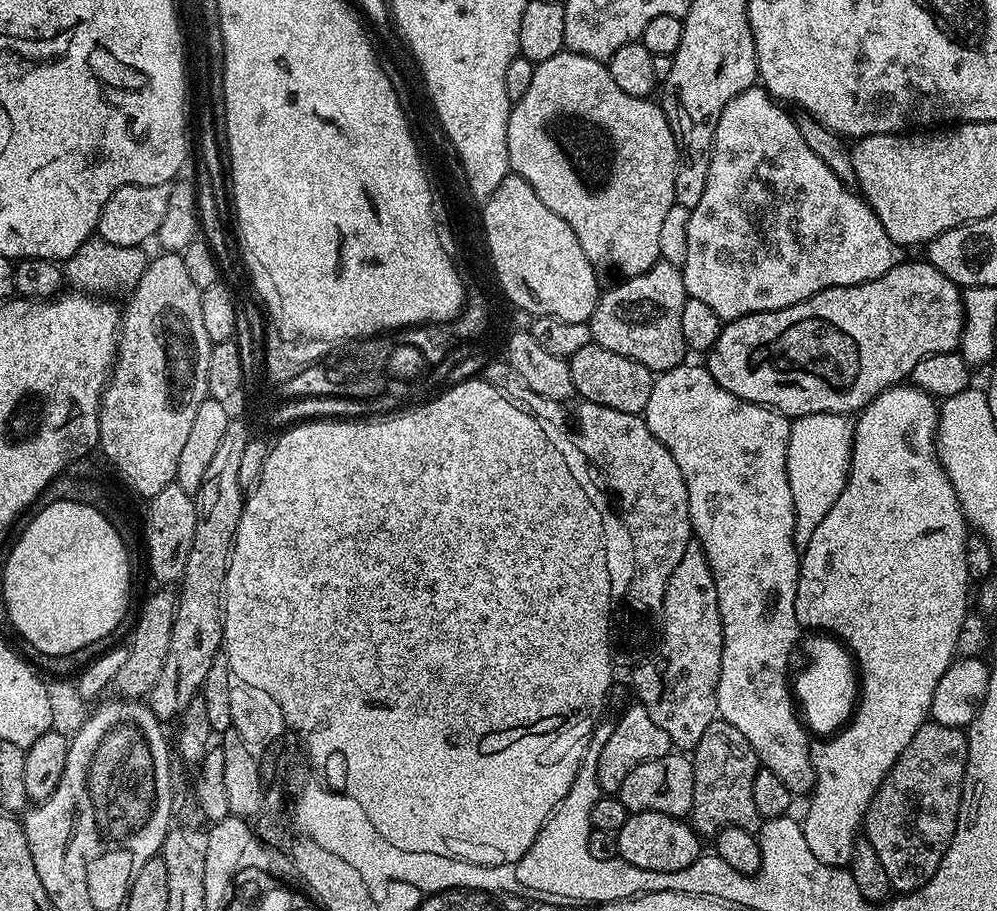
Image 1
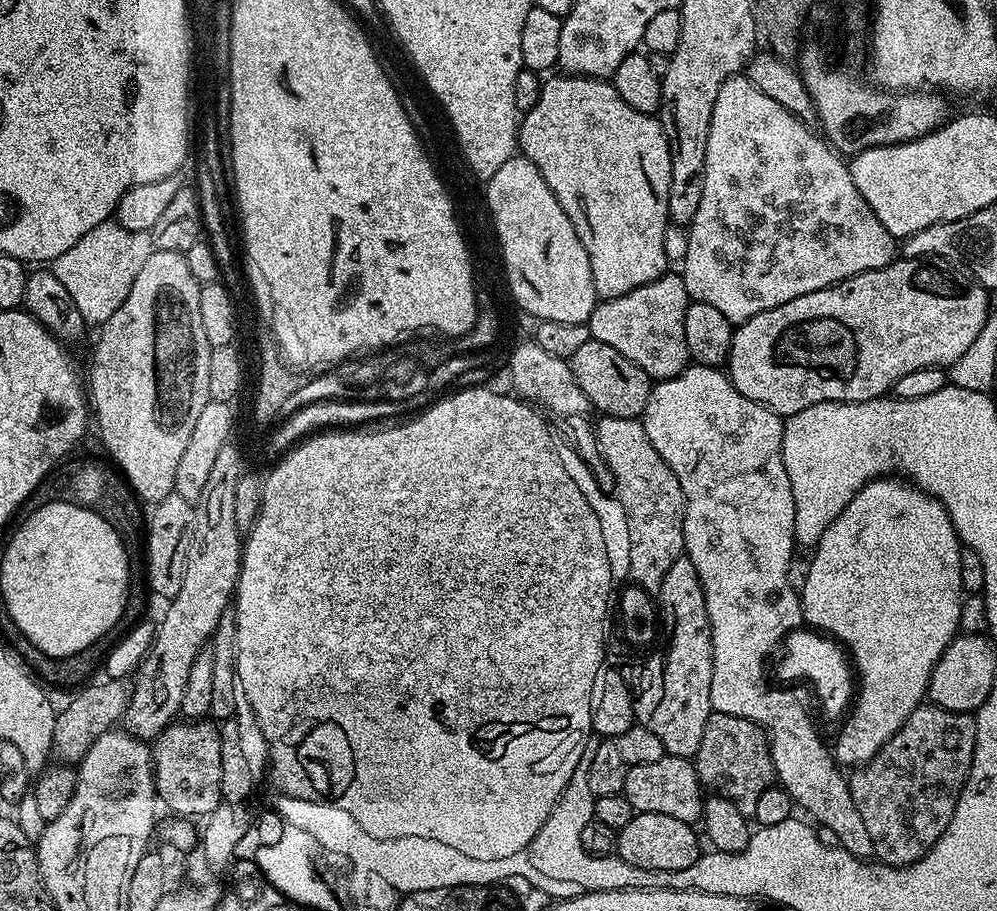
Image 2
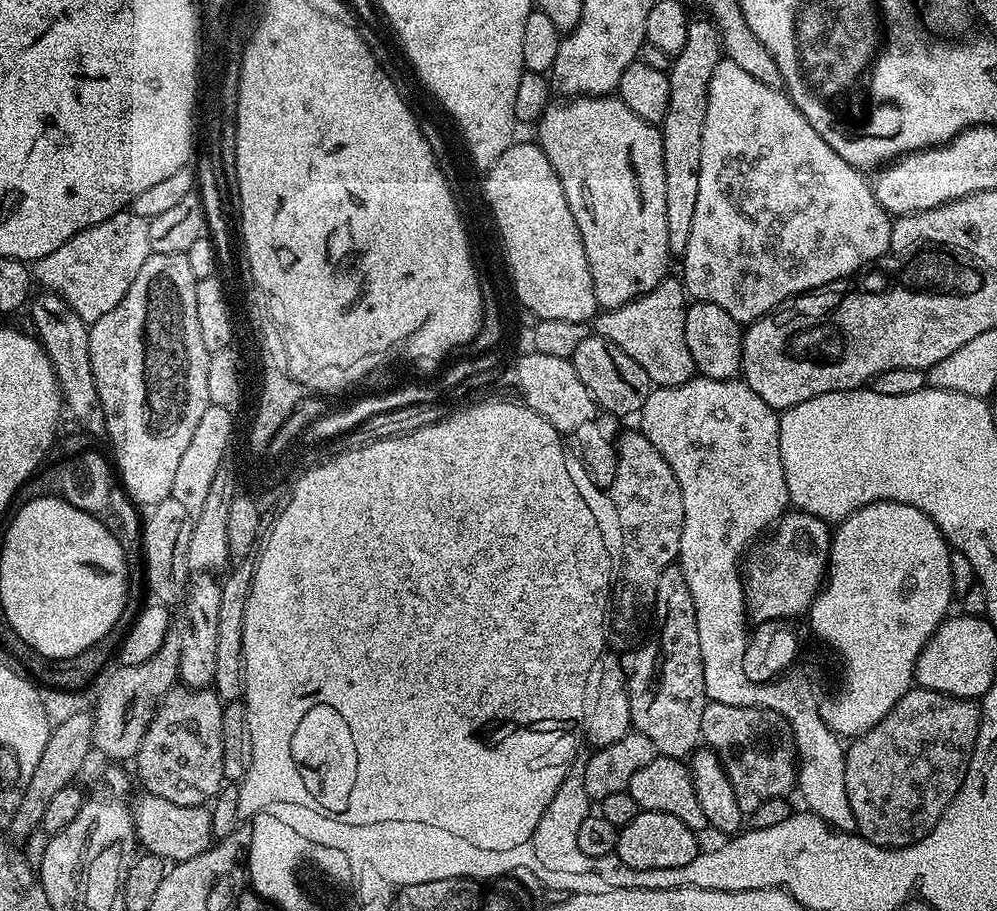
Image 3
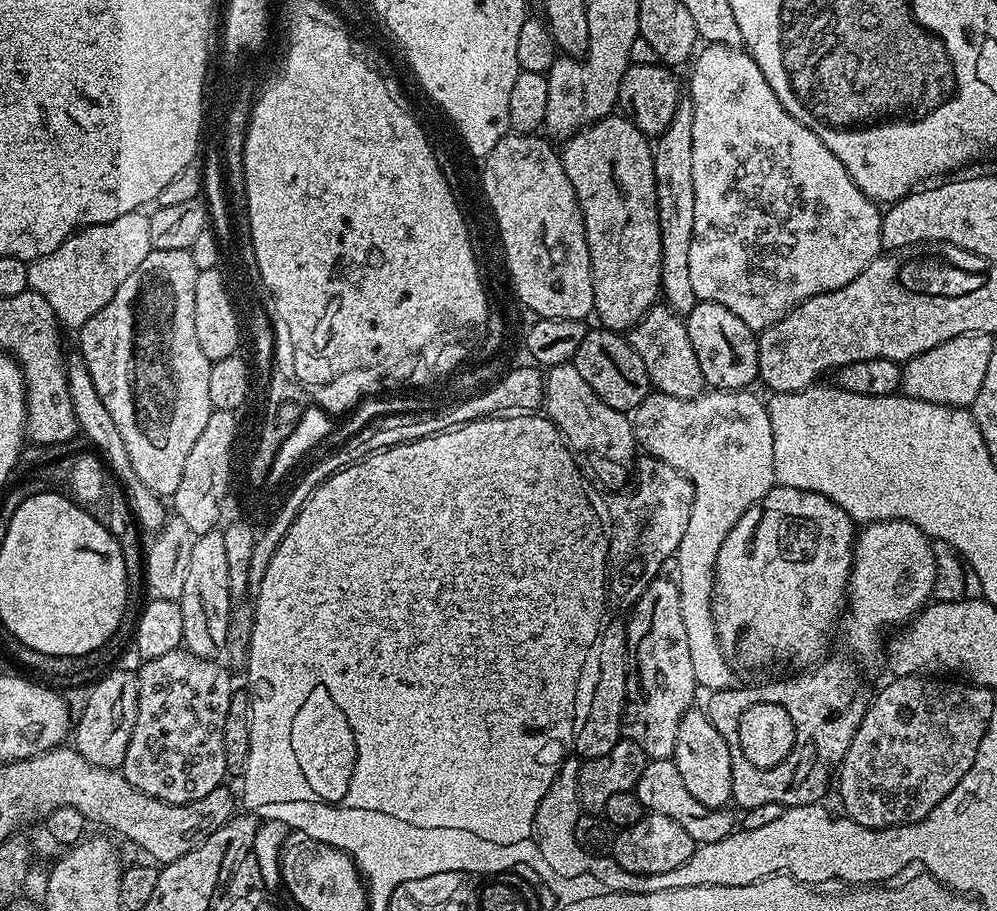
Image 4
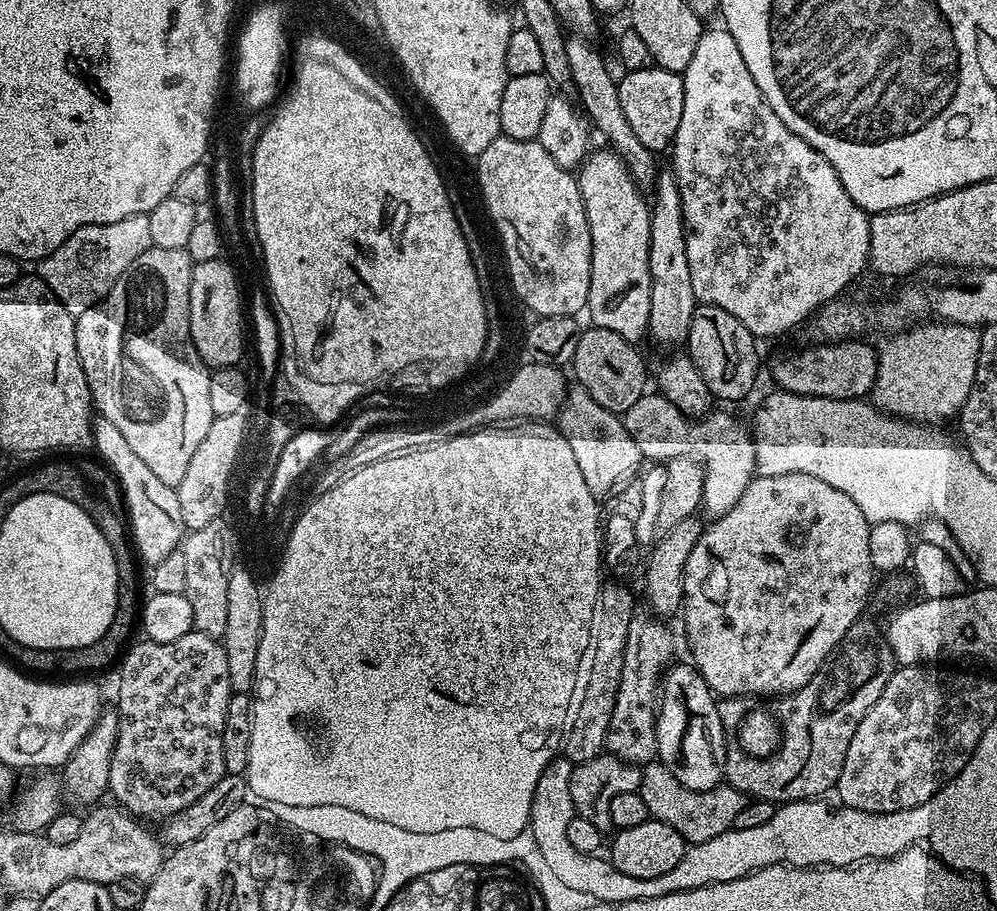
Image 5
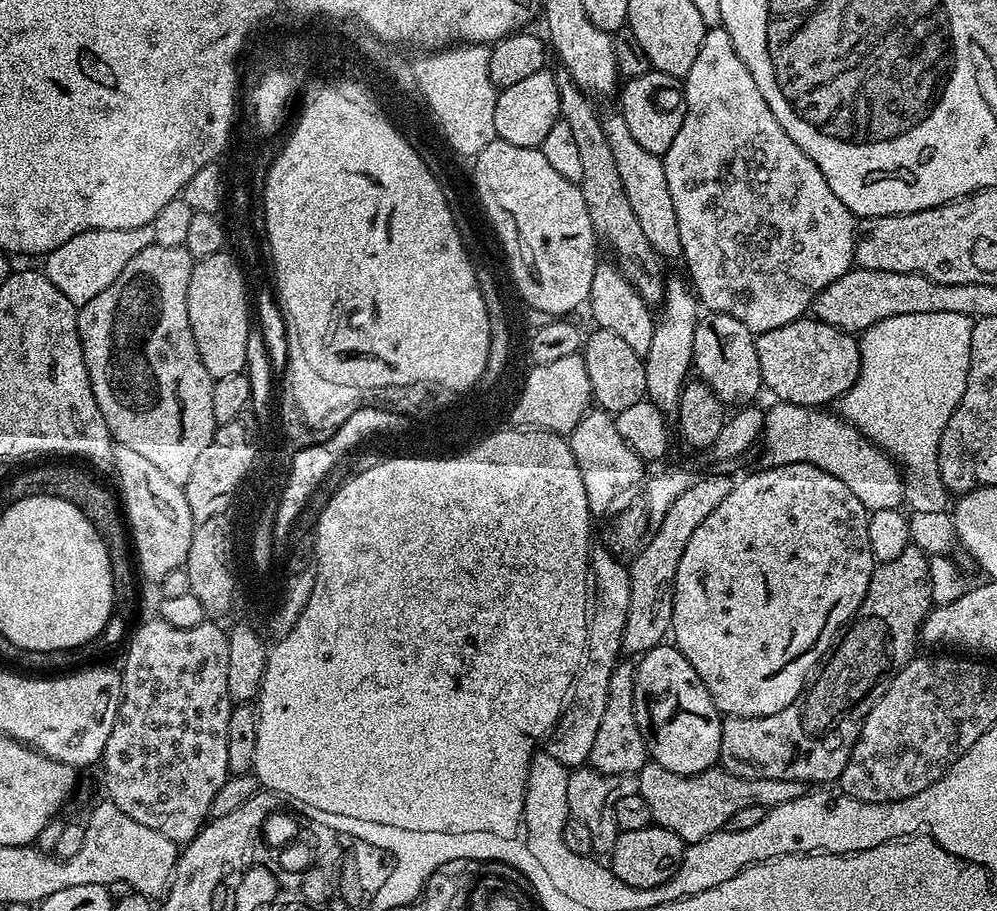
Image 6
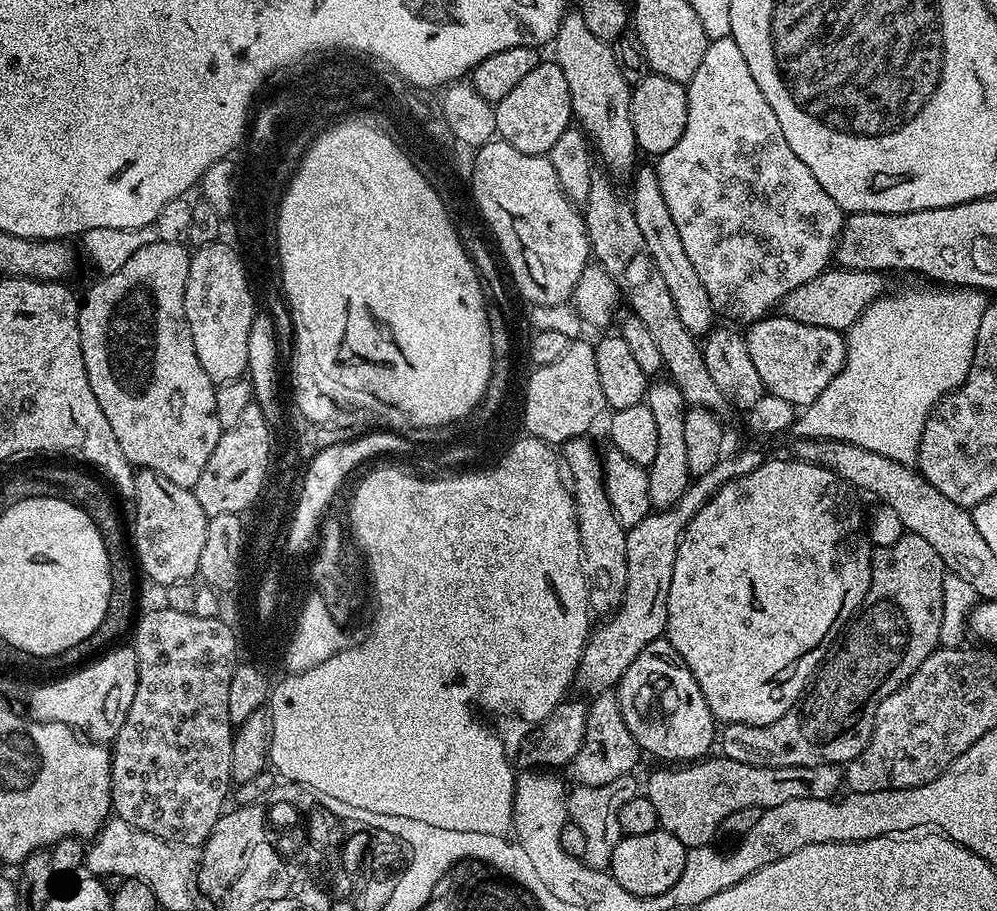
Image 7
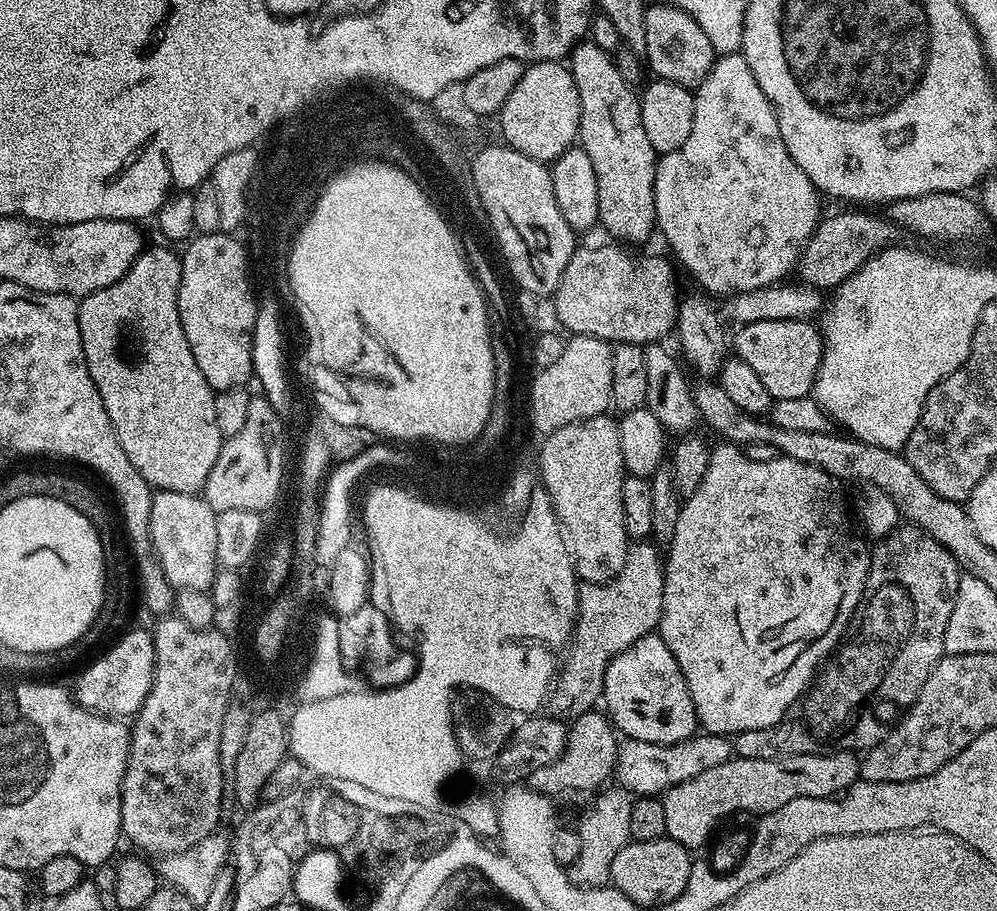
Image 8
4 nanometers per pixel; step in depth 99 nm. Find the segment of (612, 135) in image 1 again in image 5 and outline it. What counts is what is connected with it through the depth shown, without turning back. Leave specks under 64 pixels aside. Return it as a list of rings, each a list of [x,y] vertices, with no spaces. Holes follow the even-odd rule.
[[[611,150],[604,152],[589,151],[578,169],[580,193],[584,199],[586,218],[590,225],[590,242],[592,243],[592,265],[590,266],[590,294],[586,316],[591,323],[602,330],[614,330],[622,338],[640,342],[648,336],[650,322],[650,211],[645,193],[632,181],[630,170],[622,162],[618,153]]]

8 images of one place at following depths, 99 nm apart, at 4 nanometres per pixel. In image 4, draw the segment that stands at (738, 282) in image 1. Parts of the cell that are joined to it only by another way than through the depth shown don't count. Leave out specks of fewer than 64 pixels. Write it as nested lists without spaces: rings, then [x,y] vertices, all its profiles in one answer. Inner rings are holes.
[[[705,43],[695,53],[694,59],[690,64],[691,68],[692,81],[686,84],[686,92],[691,99],[692,109],[694,110],[694,238],[690,242],[690,282],[694,285],[694,294],[697,301],[705,300],[706,302],[714,302],[718,306],[726,306],[726,310],[741,314],[749,314],[748,312],[768,312],[767,319],[773,321],[783,318],[790,309],[795,308],[796,305],[802,303],[804,300],[814,298],[818,294],[826,294],[830,290],[838,290],[842,286],[854,282],[854,278],[858,278],[858,274],[862,274],[862,270],[866,270],[866,266],[870,266],[870,262],[874,262],[882,252],[880,246],[882,242],[882,226],[880,225],[882,212],[876,201],[870,199],[866,194],[862,194],[862,190],[858,190],[858,186],[854,182],[854,178],[850,178],[846,166],[842,166],[842,162],[838,162],[838,158],[824,145],[822,138],[818,138],[818,134],[814,134],[814,130],[802,126],[802,122],[798,122],[798,118],[790,115],[782,106],[782,102],[778,102],[778,94],[774,94],[774,90],[770,90],[770,82],[766,82],[762,70],[758,70],[758,62],[754,62],[754,58],[747,50],[744,48],[731,48],[725,44]]]

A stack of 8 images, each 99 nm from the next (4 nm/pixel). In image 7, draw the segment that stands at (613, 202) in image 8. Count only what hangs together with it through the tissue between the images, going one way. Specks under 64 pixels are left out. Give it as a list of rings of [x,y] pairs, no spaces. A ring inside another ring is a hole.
[[[572,10],[565,15],[560,24],[554,41],[555,48],[554,63],[562,70],[566,86],[570,86],[575,123],[588,137],[599,163],[601,160],[605,164],[603,167],[613,177],[631,177],[638,164],[634,122],[630,122],[633,85],[628,84],[626,78],[622,78],[622,73],[614,62],[612,45],[590,34],[590,30],[586,30],[586,22],[582,22],[579,11]]]

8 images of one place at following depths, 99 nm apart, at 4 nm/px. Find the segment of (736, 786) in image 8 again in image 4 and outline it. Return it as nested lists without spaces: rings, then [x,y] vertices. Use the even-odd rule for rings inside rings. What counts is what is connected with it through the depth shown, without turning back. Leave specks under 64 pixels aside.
[[[672,759],[649,760],[638,778],[634,791],[645,810],[662,814],[666,818],[674,818],[674,822],[678,822],[678,826],[682,826],[682,830],[686,830],[686,834],[690,834],[690,838],[694,838],[697,844],[718,842],[718,838],[726,838],[734,830],[732,816],[727,807],[702,806],[702,802],[698,802],[698,798],[693,798],[690,790],[682,786],[682,778],[677,774],[676,764]]]

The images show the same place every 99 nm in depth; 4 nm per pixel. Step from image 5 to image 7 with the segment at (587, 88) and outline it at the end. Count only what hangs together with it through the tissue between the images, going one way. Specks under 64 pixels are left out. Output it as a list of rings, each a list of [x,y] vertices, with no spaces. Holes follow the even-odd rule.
[[[637,167],[630,177],[632,192],[630,191],[630,203],[634,222],[638,222],[638,231],[646,241],[646,250],[650,250],[650,258],[654,258],[654,266],[662,274],[666,286],[670,290],[670,298],[674,298],[674,307],[678,309],[678,318],[682,326],[690,330],[690,334],[697,338],[703,338],[714,327],[714,313],[710,294],[706,294],[706,286],[698,279],[694,271],[694,265],[690,263],[690,257],[682,246],[682,238],[678,234],[678,226],[674,226],[674,218],[670,215],[670,208],[666,206],[666,200],[662,198],[662,186],[658,186],[658,174],[655,167]]]

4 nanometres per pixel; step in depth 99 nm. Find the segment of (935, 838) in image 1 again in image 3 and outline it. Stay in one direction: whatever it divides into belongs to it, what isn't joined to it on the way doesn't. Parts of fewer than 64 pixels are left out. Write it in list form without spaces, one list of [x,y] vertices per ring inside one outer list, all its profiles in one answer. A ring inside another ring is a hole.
[[[913,686],[869,732],[847,745],[846,798],[856,820],[856,832],[883,848],[905,848],[923,840],[952,804],[972,761],[980,729],[981,705],[976,700],[947,696],[944,692]]]

